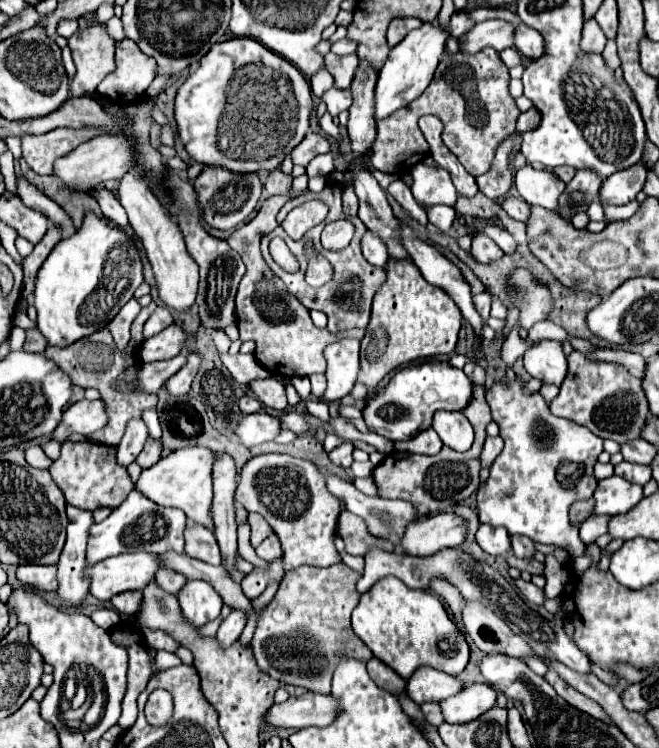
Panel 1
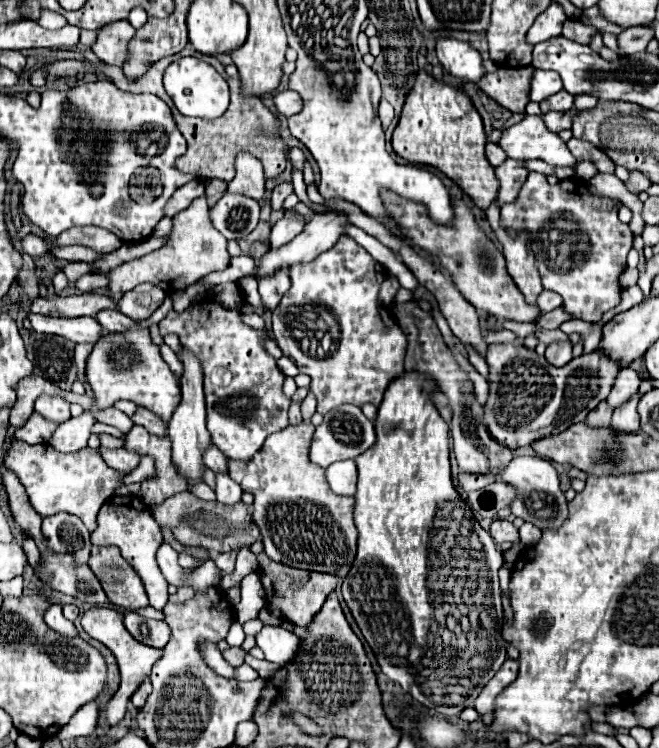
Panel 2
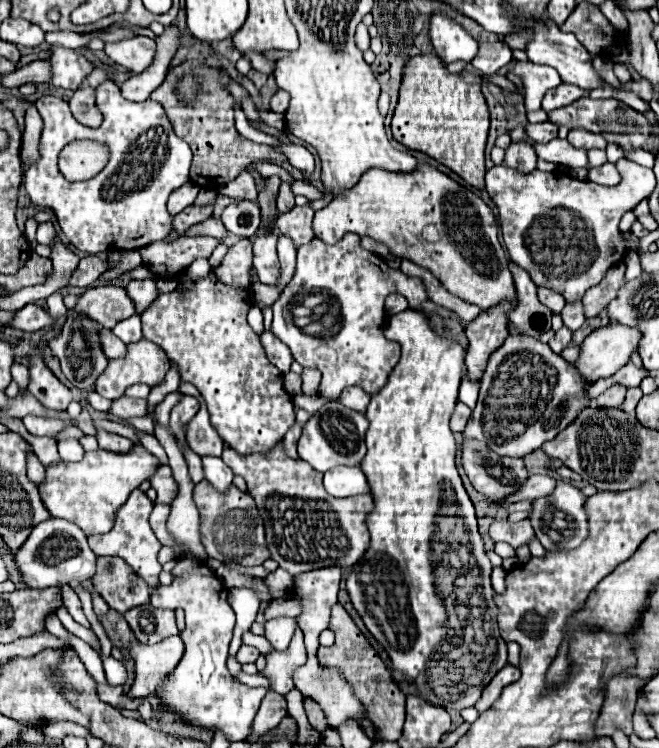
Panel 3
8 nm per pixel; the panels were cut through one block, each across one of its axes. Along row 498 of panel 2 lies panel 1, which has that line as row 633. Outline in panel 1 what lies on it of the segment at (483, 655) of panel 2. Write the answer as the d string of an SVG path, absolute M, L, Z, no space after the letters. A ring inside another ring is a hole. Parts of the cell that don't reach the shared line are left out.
M392 576L382 578L360 596L358 606L352 612L352 630L378 660L406 680L420 666L432 666L450 676L458 676L470 660L468 642L448 618L440 598L430 590L412 590Z

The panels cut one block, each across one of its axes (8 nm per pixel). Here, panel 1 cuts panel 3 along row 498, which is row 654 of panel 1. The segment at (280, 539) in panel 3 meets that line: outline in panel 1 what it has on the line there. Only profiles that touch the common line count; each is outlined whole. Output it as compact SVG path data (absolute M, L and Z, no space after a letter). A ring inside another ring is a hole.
M344 562L332 564L328 568L318 568L318 566L298 566L292 572L284 576L280 582L280 588L262 610L258 618L258 626L252 638L252 650L256 656L258 666L272 678L276 678L282 684L294 684L302 686L310 692L318 694L330 694L330 682L336 666L340 664L342 658L356 658L368 662L372 658L372 652L364 646L360 638L354 636L350 628L350 614L358 604L358 582L360 574L356 570L350 570Z

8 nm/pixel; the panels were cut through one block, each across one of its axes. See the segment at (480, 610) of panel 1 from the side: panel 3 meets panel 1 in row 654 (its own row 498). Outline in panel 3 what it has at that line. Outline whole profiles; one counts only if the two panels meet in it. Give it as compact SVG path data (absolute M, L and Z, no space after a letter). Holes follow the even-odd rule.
M532 474L520 488L520 492L512 494L508 498L508 504L514 504L514 502L520 502L520 500L526 500L526 498L544 498L544 494L552 494L552 490L556 488L556 478L552 476L546 476L546 474Z

